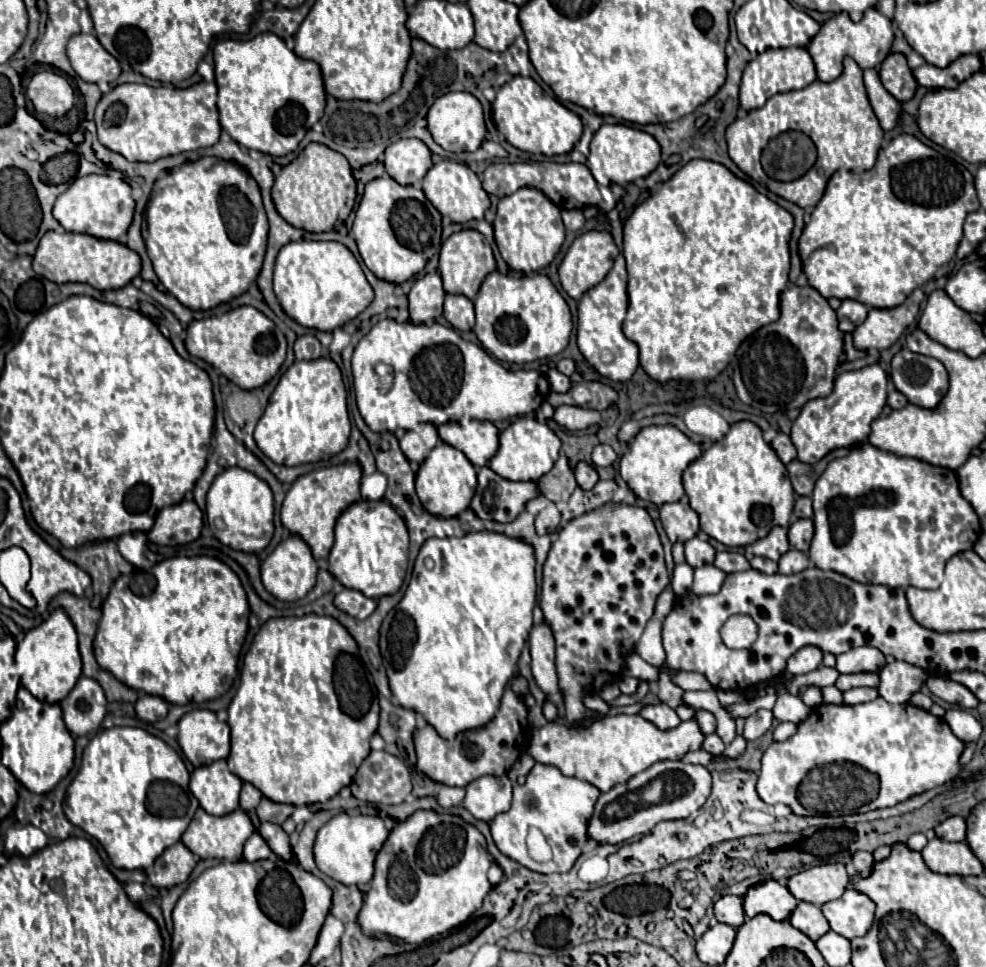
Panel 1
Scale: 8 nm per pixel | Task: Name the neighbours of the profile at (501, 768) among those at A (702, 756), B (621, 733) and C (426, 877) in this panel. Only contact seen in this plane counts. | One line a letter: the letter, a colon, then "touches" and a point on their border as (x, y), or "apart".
A: apart
B: touches (526, 740)
C: apart

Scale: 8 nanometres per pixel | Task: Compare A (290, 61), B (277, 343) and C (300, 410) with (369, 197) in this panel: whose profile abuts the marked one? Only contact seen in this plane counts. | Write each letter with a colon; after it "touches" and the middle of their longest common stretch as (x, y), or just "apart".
A: apart
B: apart
C: apart

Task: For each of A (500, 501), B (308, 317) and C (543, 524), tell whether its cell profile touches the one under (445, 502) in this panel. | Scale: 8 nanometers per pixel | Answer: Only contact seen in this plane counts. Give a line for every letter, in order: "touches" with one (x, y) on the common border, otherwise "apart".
A: touches (474, 489)
B: apart
C: apart

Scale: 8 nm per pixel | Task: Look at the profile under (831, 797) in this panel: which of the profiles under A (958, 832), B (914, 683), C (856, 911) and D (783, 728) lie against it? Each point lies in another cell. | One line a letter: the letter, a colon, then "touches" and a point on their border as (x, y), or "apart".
A: apart
B: touches (890, 701)
C: apart
D: touches (788, 737)

